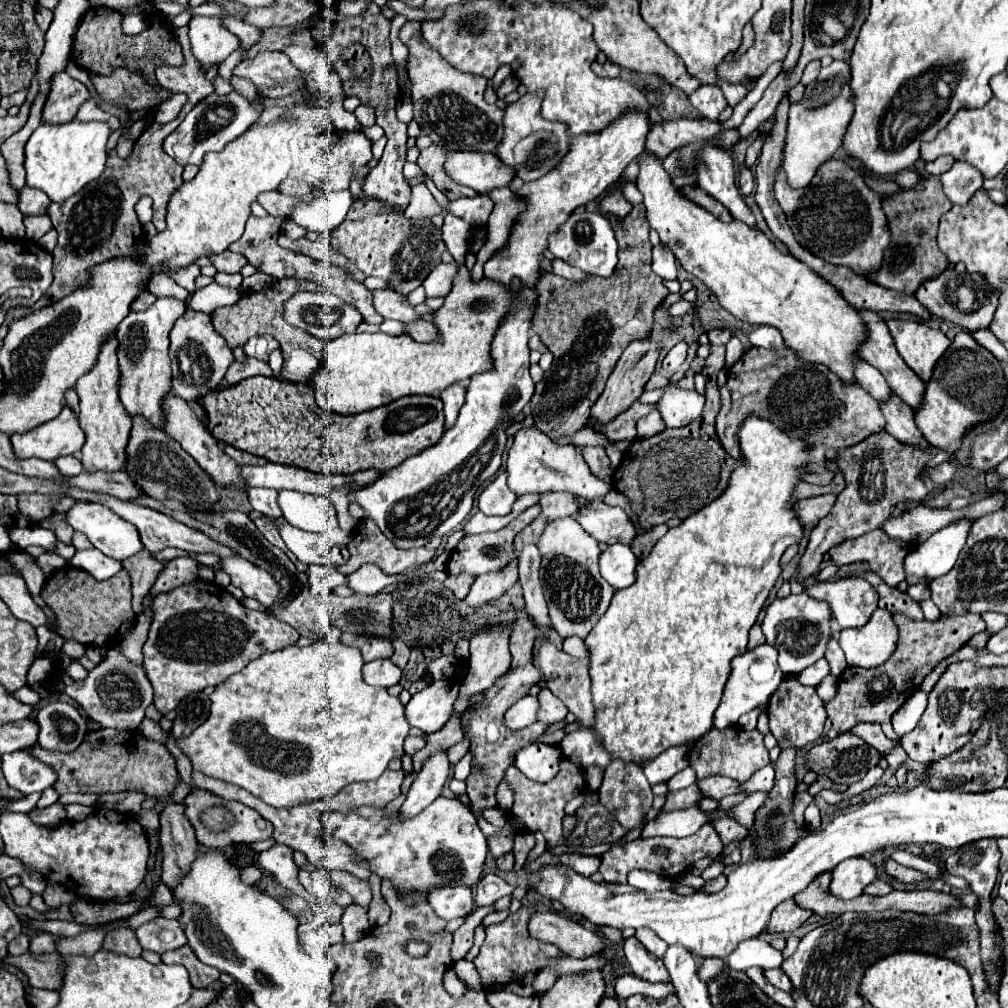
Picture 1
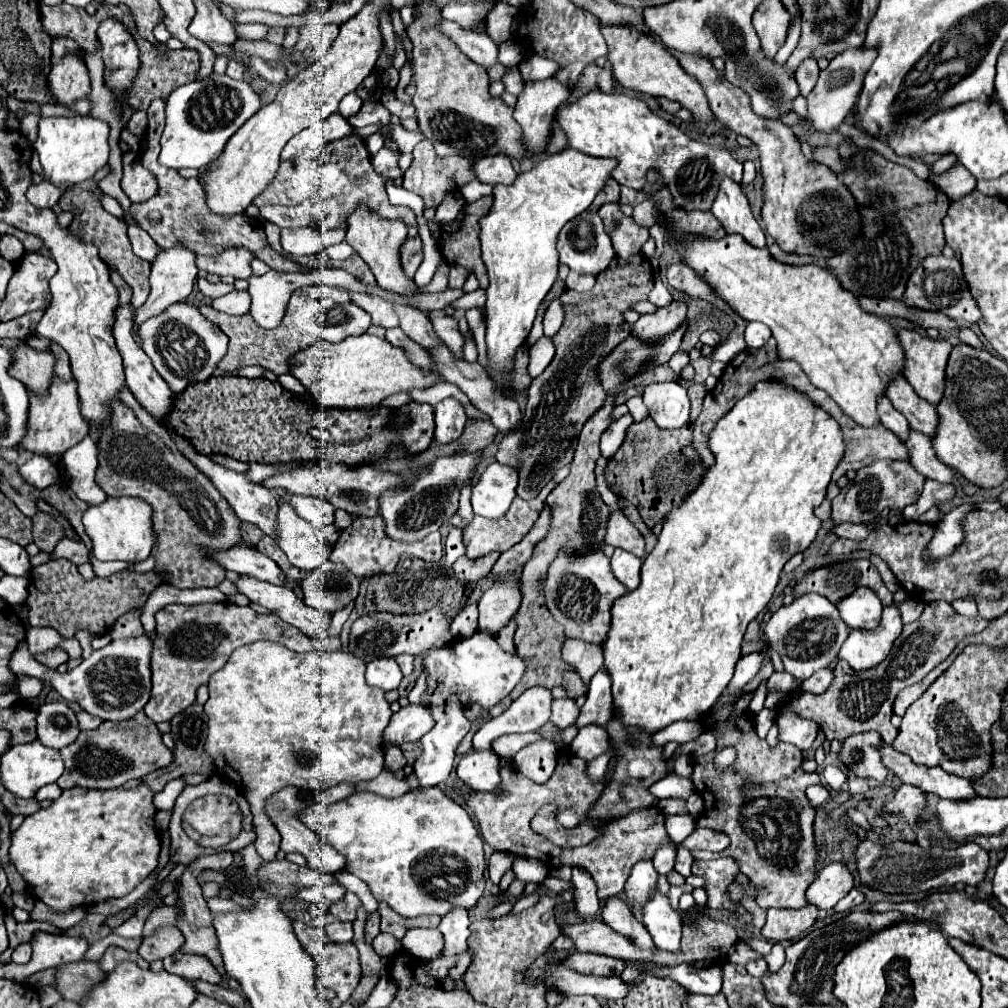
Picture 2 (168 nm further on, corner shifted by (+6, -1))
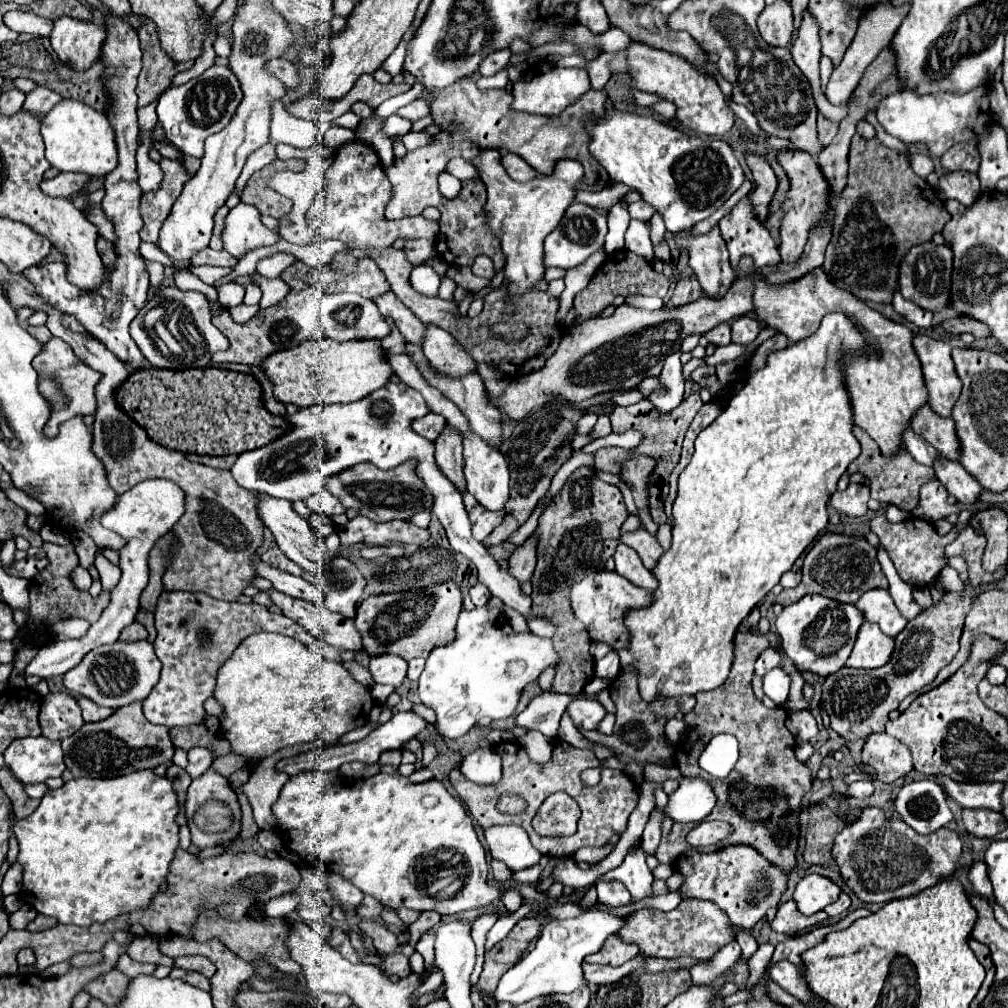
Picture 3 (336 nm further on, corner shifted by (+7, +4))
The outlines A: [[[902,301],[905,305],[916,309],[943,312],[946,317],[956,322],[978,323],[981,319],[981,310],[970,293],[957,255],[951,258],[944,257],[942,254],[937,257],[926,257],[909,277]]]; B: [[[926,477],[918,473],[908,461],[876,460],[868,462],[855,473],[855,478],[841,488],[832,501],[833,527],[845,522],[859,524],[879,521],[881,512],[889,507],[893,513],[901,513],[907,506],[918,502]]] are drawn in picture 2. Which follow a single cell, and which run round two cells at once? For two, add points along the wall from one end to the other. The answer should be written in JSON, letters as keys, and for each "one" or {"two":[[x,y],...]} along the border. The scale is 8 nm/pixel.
{"A":"one","B":"one"}

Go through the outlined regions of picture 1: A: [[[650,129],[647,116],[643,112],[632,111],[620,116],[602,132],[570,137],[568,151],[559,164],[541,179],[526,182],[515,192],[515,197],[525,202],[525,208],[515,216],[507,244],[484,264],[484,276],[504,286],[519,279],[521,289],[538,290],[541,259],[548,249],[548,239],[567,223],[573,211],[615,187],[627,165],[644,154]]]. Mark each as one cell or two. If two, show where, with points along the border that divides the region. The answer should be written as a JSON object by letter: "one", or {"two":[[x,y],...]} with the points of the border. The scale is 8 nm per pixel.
{"A":"one"}

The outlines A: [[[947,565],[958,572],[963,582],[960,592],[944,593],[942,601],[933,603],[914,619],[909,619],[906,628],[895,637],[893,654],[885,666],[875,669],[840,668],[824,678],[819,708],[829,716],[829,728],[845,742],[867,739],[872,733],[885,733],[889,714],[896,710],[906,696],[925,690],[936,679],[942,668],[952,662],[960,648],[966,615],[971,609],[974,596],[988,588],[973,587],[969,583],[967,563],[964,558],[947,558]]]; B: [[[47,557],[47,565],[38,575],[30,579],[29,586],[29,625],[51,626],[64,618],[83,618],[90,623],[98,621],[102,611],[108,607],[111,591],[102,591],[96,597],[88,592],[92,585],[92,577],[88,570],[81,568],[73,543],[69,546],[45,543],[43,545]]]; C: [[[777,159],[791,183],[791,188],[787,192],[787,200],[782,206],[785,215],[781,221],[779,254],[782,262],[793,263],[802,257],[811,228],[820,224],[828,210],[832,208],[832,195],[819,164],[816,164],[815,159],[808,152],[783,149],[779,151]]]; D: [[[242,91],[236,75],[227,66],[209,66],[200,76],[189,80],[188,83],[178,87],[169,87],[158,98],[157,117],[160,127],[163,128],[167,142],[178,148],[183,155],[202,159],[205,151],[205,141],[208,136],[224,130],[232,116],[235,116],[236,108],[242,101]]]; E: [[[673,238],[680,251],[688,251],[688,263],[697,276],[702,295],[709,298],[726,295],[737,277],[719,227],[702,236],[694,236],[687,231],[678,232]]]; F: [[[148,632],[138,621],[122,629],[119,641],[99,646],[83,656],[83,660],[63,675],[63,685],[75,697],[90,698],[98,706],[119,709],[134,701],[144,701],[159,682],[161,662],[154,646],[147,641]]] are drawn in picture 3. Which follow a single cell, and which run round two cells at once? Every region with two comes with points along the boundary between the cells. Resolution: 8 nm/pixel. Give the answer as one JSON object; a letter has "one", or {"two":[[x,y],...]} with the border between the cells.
{"A":"one","B":{"two":[[78,564],[68,575],[71,582],[78,589],[87,591]]},"C":"one","D":"one","E":"one","F":{"two":[[146,640],[132,641],[119,641]]}}

